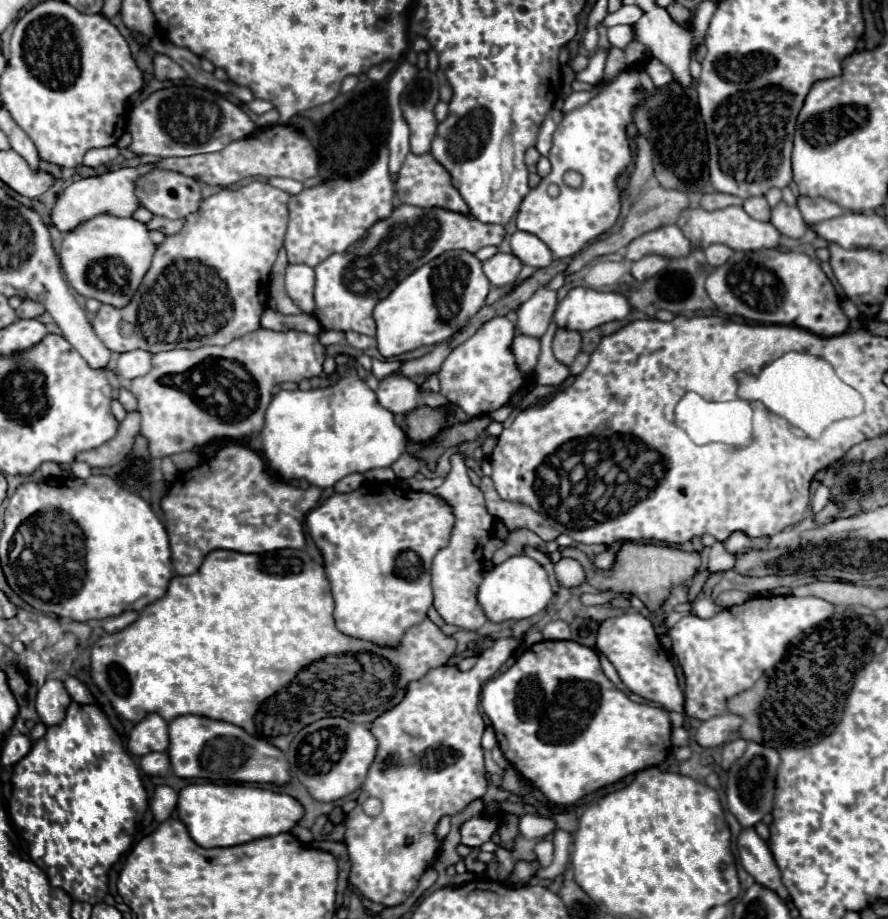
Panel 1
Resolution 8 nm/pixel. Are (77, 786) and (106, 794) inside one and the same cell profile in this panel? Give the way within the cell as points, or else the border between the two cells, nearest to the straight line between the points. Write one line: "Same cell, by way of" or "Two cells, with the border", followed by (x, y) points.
Same cell, by way of (92, 796)

